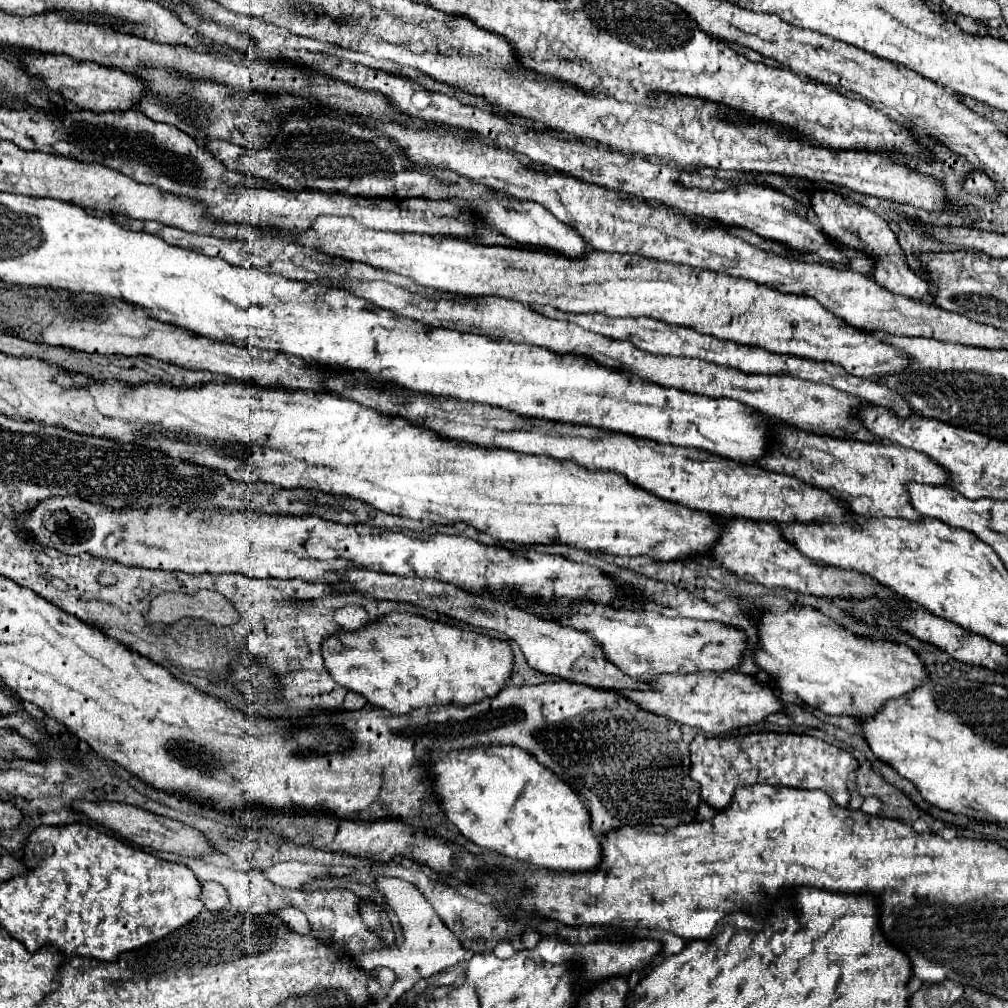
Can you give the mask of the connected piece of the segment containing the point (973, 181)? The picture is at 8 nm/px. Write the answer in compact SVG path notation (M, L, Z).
M980 170L972 172L972 174L966 178L966 190L968 190L968 192L980 192L980 194L986 194L986 196L990 196L992 200L994 200L994 196L996 196L992 180L990 180L984 172L980 172Z

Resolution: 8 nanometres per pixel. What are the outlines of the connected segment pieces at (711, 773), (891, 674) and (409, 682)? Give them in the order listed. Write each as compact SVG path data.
M778 732L746 734L742 738L724 738L724 740L698 734L690 744L690 756L692 756L690 776L696 782L700 782L702 800L716 810L728 808L734 792L750 784L824 790L826 794L832 796L836 804L848 806L850 772L858 768L858 760L842 748L836 748L812 736L778 734Z
M766 596L752 600L756 606L762 606L768 610L766 616L762 616L758 632L758 648L756 648L756 664L776 676L774 688L780 692L790 692L798 694L804 704L822 710L824 714L830 716L852 716L858 722L864 722L866 718L876 716L886 702L904 696L918 686L926 684L928 680L928 668L926 664L918 658L918 654L900 642L890 642L890 640L872 640L868 636L856 636L848 632L846 628L838 626L832 618L824 616L820 610L812 606L792 606L782 598L776 596Z
M392 612L376 620L368 628L356 632L342 630L340 634L330 636L322 642L322 656L330 676L340 686L362 694L376 708L384 708L396 714L408 714L410 710L422 706L468 706L478 704L484 698L494 698L500 694L500 690L512 676L514 664L512 648L508 646L508 642L496 636L460 630L456 626L428 620L424 616L408 612Z

